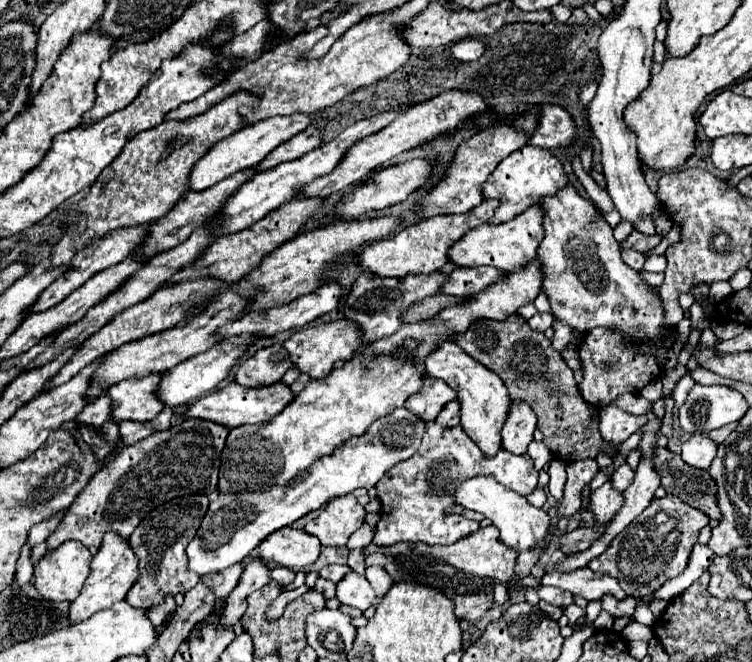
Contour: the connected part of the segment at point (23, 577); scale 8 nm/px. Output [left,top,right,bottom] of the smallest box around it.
[15,543,33,585]

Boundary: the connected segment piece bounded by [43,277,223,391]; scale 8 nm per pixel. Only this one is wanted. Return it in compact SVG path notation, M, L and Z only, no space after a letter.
M201 277L201 279L195 279L191 283L179 283L179 285L173 285L173 287L161 287L149 299L141 301L141 305L129 307L129 311L121 311L121 315L117 315L117 319L113 319L111 323L101 327L101 331L97 331L97 335L91 335L85 343L81 343L81 347L77 349L73 359L69 359L69 363L65 363L65 369L61 369L53 379L49 379L49 383L45 383L43 391L51 391L53 387L67 383L83 367L87 367L95 359L111 353L113 349L117 349L117 347L121 347L121 345L125 345L129 341L137 341L137 339L143 339L147 335L155 335L155 333L161 333L165 329L171 329L171 327L183 323L185 311L189 307L201 303L201 299L211 295L211 291L217 291L221 285L223 283L219 279L213 279L213 277L205 279L205 277Z

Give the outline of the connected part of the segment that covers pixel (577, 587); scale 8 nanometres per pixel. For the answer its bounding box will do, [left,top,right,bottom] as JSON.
[541,567,625,601]

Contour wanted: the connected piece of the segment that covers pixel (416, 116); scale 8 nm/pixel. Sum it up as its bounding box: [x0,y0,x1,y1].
[297,91,487,199]

